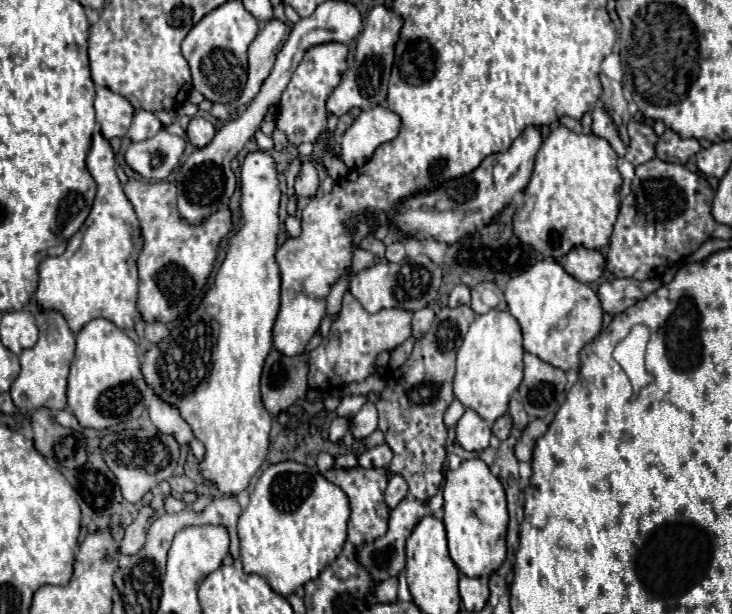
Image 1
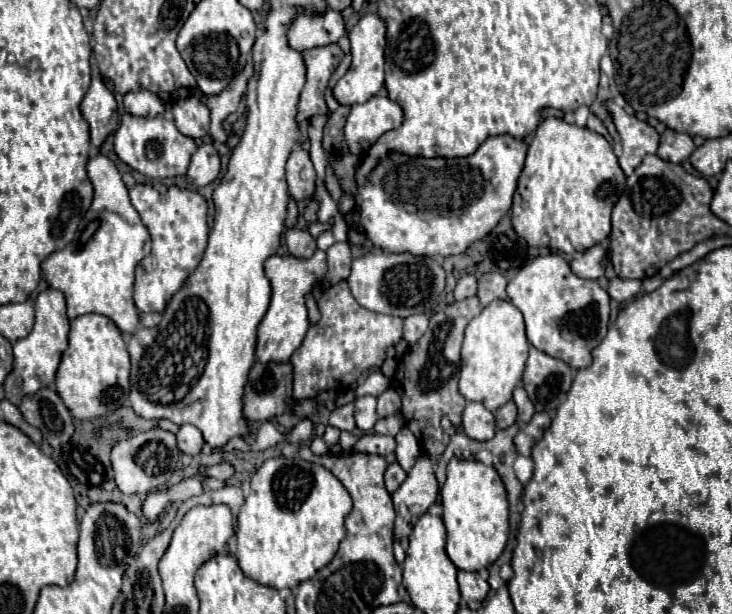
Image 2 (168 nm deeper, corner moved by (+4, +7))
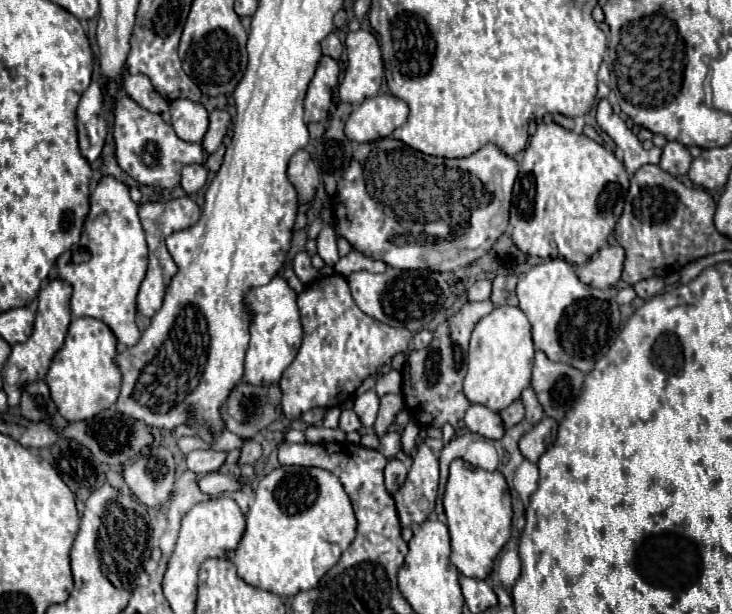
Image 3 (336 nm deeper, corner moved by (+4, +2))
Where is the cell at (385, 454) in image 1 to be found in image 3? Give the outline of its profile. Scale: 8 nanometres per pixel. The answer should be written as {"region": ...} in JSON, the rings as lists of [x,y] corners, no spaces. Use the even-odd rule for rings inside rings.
{"region":[[[390,430],[386,432],[384,436],[380,436],[380,446],[378,450],[390,460],[390,458],[396,458],[396,454],[402,450],[402,442],[400,442],[400,434],[396,430]]]}

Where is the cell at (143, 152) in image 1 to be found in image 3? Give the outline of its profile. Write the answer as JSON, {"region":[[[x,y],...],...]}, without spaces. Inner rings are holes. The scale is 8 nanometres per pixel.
{"region":[[[122,94],[114,108],[112,136],[116,142],[116,158],[120,168],[134,178],[138,184],[156,188],[174,188],[180,184],[180,172],[186,164],[202,164],[204,150],[202,144],[184,142],[176,136],[174,128],[162,120],[160,114],[152,114],[140,108],[130,96]]]}

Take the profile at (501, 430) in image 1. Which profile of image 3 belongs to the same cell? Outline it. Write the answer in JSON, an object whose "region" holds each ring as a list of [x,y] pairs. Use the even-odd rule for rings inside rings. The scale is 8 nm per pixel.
{"region":[[[514,400],[508,408],[504,408],[500,412],[500,416],[502,416],[506,428],[512,428],[514,424],[522,422],[522,418],[524,418],[524,406],[522,406],[522,402],[520,400]]]}

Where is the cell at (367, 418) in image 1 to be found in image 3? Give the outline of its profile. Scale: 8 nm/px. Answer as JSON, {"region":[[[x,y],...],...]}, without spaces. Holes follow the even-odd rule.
{"region":[[[368,390],[360,396],[356,396],[354,400],[354,412],[360,416],[360,422],[362,426],[372,426],[374,420],[376,420],[376,414],[378,414],[378,394],[374,390]]]}

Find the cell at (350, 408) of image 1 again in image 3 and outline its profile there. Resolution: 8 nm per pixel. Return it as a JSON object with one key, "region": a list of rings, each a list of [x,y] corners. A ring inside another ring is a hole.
{"region":[[[390,370],[388,374],[380,376],[376,382],[376,392],[378,396],[384,394],[402,394],[402,376],[396,370]]]}

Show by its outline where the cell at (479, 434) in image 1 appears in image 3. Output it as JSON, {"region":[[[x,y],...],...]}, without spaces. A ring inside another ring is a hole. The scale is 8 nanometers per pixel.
{"region":[[[472,404],[466,410],[464,422],[472,432],[476,432],[488,440],[500,440],[500,436],[504,436],[504,424],[502,424],[500,414],[492,412],[490,408],[486,408],[482,404]]]}

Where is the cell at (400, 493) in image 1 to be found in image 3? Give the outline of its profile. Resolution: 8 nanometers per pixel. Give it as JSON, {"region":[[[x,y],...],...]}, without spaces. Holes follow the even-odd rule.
{"region":[[[392,458],[386,464],[386,468],[384,468],[384,484],[386,484],[390,494],[394,494],[404,484],[406,474],[408,474],[408,468],[398,458]]]}

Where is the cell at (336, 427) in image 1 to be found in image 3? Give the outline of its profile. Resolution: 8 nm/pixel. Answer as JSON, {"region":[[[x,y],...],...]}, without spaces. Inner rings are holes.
{"region":[[[344,410],[342,412],[342,416],[340,416],[340,428],[344,432],[354,432],[354,430],[362,428],[362,424],[360,424],[360,420],[358,420],[354,410]]]}

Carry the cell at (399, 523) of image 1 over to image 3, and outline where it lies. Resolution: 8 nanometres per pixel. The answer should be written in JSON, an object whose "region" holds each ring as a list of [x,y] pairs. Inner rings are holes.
{"region":[[[422,442],[412,456],[412,468],[406,476],[406,482],[394,494],[396,510],[402,526],[422,524],[428,514],[434,510],[438,490],[438,458]]]}

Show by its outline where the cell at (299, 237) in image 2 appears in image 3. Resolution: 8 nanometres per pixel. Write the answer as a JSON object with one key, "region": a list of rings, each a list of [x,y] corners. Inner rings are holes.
{"region":[[[300,252],[300,254],[294,258],[294,272],[296,272],[296,276],[298,276],[298,280],[300,280],[302,284],[308,284],[308,282],[312,282],[312,280],[318,278],[318,270],[312,268],[310,256],[308,256],[306,252]]]}

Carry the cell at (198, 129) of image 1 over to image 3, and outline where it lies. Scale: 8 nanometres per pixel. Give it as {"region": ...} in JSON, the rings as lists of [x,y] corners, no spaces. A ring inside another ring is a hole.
{"region":[[[192,100],[170,102],[170,116],[176,134],[186,142],[200,142],[208,130],[208,112]]]}

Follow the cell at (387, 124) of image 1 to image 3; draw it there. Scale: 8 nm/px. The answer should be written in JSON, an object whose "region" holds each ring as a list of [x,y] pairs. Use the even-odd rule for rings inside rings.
{"region":[[[378,94],[356,106],[346,122],[346,136],[354,142],[372,142],[390,136],[408,118],[408,104],[392,94]]]}

